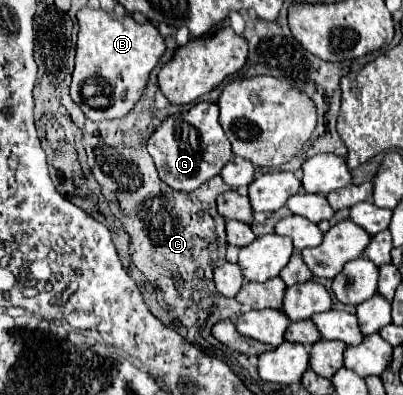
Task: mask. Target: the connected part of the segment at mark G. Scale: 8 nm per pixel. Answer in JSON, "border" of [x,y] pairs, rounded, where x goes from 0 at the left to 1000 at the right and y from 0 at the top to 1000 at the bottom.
{"border":[[[519,258],[484,263],[444,304],[419,294],[409,309],[400,309],[400,319],[365,354],[365,380],[380,395],[404,461],[454,486],[479,486],[504,461],[543,446],[548,425],[578,395],[573,365],[543,314],[543,273],[538,263]]]}

